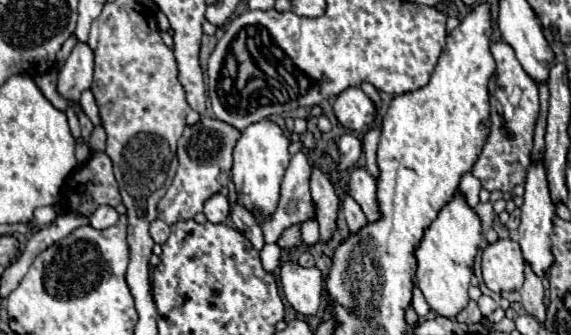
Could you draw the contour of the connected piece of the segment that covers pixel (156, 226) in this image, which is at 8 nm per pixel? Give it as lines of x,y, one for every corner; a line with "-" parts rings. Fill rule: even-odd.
155,219
151,223
151,237
153,237
155,243
163,245
167,241
167,237
169,237
169,225
165,221
161,221
161,219

